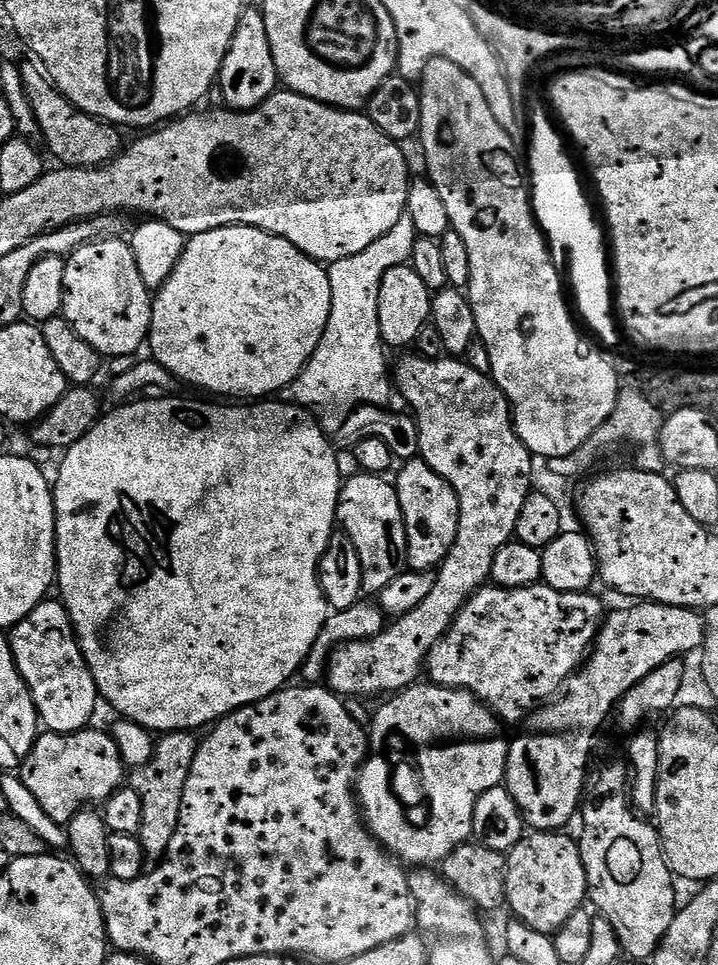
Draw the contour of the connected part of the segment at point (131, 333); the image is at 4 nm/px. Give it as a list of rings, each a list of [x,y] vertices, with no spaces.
[[[97,238],[80,248],[75,248],[64,261],[64,319],[74,326],[74,330],[94,350],[100,352],[101,357],[132,356],[135,357],[141,347],[145,347],[148,331],[152,325],[153,293],[142,280],[142,273],[138,270],[138,262],[134,260],[134,250],[127,239],[104,240]]]

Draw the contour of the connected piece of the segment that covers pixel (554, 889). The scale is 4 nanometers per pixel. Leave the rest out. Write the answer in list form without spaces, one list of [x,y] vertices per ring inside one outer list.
[[[535,830],[529,831],[524,835],[518,843],[514,845],[512,851],[507,853],[506,859],[508,862],[508,873],[506,874],[506,894],[508,895],[506,904],[510,909],[512,907],[511,915],[515,919],[524,923],[526,927],[533,928],[536,931],[545,932],[547,934],[554,934],[568,918],[570,914],[574,914],[574,910],[578,910],[585,903],[586,897],[589,895],[590,889],[588,887],[588,874],[584,869],[584,862],[582,860],[582,854],[580,853],[579,843],[575,839],[572,840],[563,831],[557,830],[555,832],[537,832]]]

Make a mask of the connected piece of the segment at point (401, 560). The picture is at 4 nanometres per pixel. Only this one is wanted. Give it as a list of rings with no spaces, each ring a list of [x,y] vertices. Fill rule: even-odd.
[[[380,474],[347,477],[340,490],[336,518],[350,542],[354,542],[354,550],[358,550],[365,593],[378,594],[383,588],[390,586],[394,578],[402,575],[408,563],[408,535],[396,485],[391,479]]]

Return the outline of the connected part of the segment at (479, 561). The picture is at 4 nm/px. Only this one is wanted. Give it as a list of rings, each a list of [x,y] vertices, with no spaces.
[[[411,354],[394,368],[394,384],[409,404],[411,415],[415,417],[421,436],[419,459],[425,460],[437,474],[456,492],[460,503],[460,525],[456,542],[444,563],[435,573],[434,590],[410,614],[393,619],[383,632],[369,640],[355,640],[332,649],[328,657],[326,673],[327,687],[337,696],[380,696],[387,697],[411,688],[421,679],[426,668],[430,650],[444,639],[452,627],[452,621],[464,608],[464,603],[489,583],[494,566],[494,558],[502,546],[515,537],[518,514],[522,514],[522,502],[533,491],[531,482],[532,453],[521,445],[516,435],[516,425],[512,415],[512,405],[504,392],[492,379],[474,370],[460,358],[441,358],[428,360],[419,354]]]

